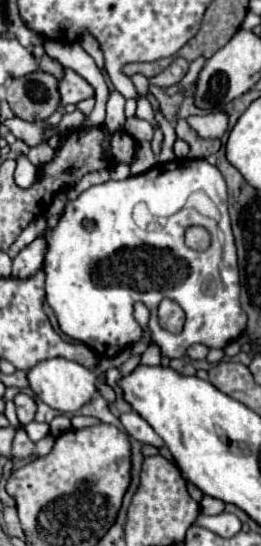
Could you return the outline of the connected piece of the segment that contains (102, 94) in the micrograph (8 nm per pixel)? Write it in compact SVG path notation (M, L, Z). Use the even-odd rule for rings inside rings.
M45 40L45 52L59 60L65 68L75 70L79 76L83 76L93 88L95 88L95 110L91 112L89 120L93 122L93 126L103 126L105 124L105 104L109 98L109 88L107 82L101 74L101 70L97 68L95 60L79 46L79 42L71 42L71 44L63 44L63 42L53 42L53 40Z

